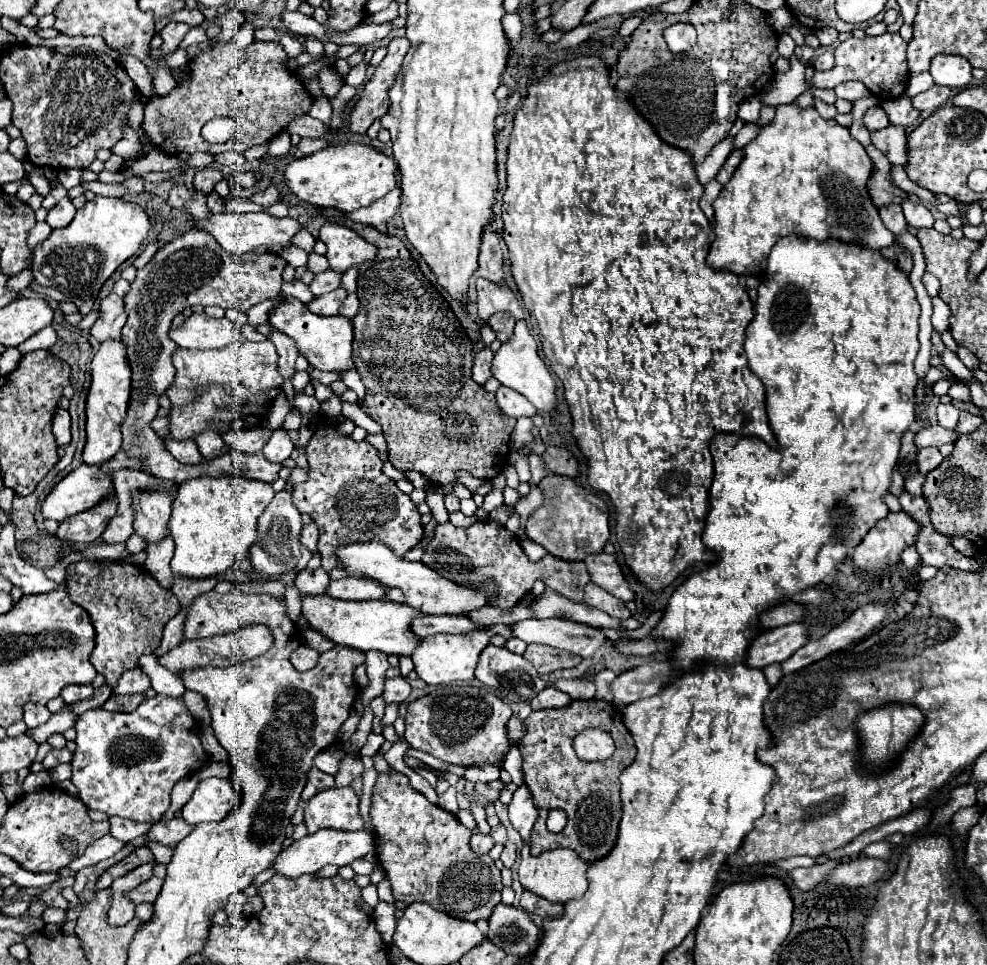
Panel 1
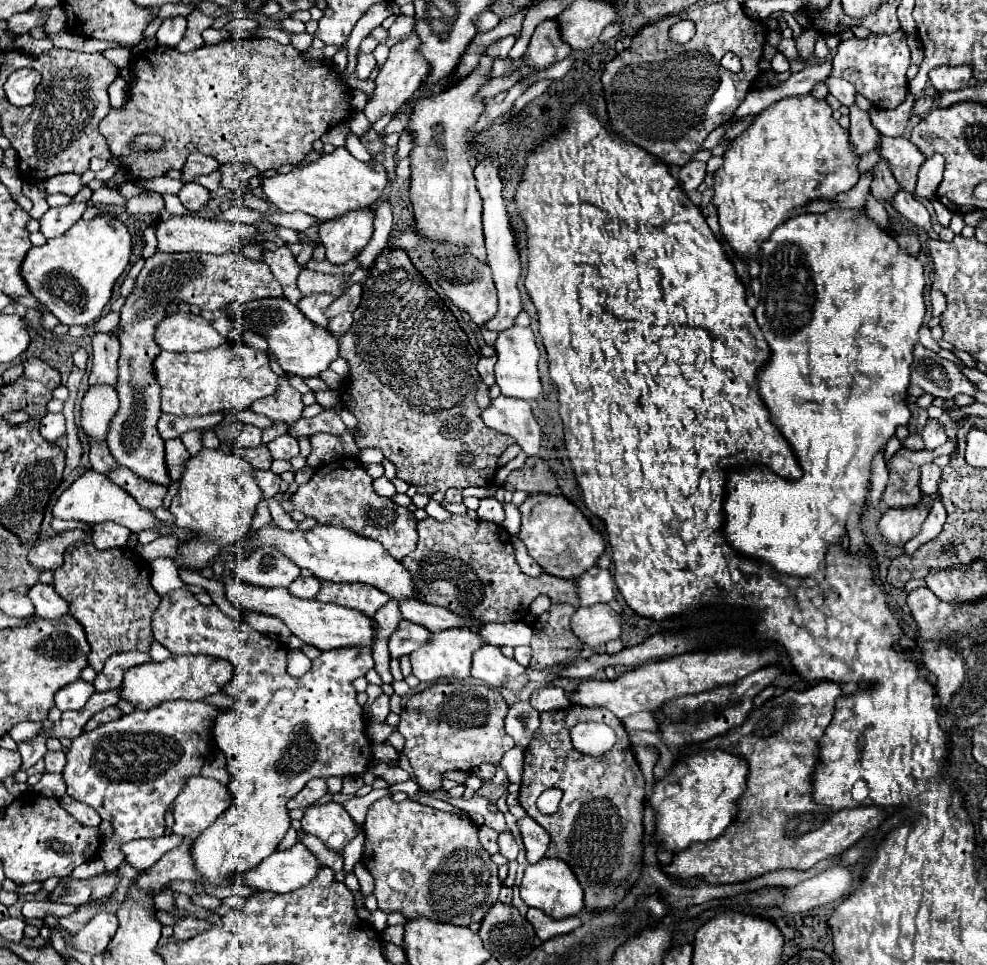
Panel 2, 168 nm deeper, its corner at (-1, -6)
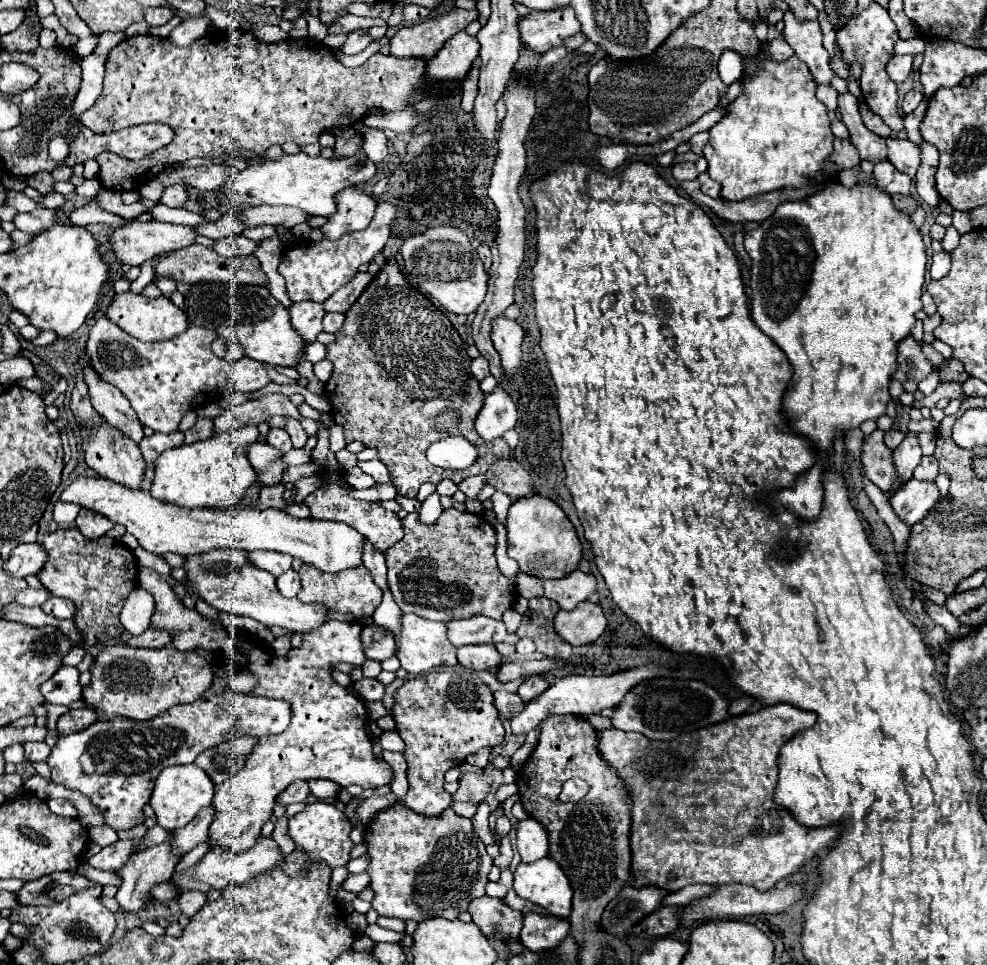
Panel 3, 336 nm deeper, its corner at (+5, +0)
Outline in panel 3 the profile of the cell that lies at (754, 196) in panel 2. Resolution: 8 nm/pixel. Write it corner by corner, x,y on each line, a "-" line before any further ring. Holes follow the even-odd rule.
758,52
754,58
746,58
744,70
744,94
738,96
730,106
728,114
710,130
710,140
704,146
704,158
708,160
708,174
716,180
722,190
720,198
728,202
742,202
746,198
768,194
780,188
800,188
808,184
828,182
834,178
826,172
826,164
830,162
834,134
830,130
828,110
816,98
816,82
804,62
796,56
778,64
774,60
766,60
758,64
764,54

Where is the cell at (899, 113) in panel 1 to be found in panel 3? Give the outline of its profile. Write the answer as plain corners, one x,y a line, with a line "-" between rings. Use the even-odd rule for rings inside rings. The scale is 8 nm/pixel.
860,102
860,114
862,114
862,120
864,120
866,128
872,130
874,134
878,134
882,138
888,138
892,134
892,130
884,124
884,120
878,114
872,114
872,110
868,110
868,106
864,102

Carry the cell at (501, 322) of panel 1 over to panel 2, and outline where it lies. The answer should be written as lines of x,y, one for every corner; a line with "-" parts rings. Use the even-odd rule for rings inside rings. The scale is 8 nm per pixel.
486,156
484,160
480,160
474,168
474,178
476,178
476,188
482,196
482,222
484,222
484,236
486,236
486,250
488,250
488,266
492,268
494,274
494,284
498,290
498,312
492,320
486,322
486,326
494,332
506,330
514,324
514,318
518,316
518,312
522,310
520,304
520,294
518,294
518,278
520,278
520,260
518,260
518,252
516,252
516,244
514,244
514,236
510,232
510,224
508,224
508,212
504,206
504,198
502,198
502,178
500,174
500,162
492,156

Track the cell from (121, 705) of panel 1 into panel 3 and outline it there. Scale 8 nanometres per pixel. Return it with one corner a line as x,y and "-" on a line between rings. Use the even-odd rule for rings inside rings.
92,708
82,710
70,710
58,718
58,730
60,734
72,734
88,728
92,722
98,720
98,714

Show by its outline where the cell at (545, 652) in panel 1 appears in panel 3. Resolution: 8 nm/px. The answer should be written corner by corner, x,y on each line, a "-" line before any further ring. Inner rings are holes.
546,596
532,598
528,612
522,616
522,624
516,630
520,638
530,638
536,650
550,658
570,658
572,646
568,646
554,630
554,616
560,610
556,602

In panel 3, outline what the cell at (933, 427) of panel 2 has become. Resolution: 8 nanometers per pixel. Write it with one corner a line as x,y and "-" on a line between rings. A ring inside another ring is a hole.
908,432
904,442
894,450
894,464
898,468
898,476
902,482
912,478
912,472
920,464
920,458
922,458
922,448
918,444
918,434

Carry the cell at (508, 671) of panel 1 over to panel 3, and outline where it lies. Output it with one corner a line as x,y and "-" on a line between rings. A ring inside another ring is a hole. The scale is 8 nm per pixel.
470,644
458,648
458,662
470,670
496,670
502,666
502,654
494,644

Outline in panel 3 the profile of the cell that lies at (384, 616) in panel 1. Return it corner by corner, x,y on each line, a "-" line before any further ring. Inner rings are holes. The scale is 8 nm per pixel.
212,550
208,554
188,556
184,568
200,598
204,598
218,612
224,610
230,614
248,616
266,626
282,626
300,634
312,632
330,620
328,608
324,604
304,604
298,598
284,598
276,588
276,578
248,564
248,558
242,550

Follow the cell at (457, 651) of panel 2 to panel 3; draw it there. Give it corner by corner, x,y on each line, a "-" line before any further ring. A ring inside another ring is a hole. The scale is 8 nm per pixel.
404,614
402,616
402,632
400,632
400,638
398,638
396,656
400,658
402,668
408,670
414,676
428,672
432,668
438,668
438,666
456,666
458,664
456,648
452,646
452,642
448,642
446,624
420,618
416,614

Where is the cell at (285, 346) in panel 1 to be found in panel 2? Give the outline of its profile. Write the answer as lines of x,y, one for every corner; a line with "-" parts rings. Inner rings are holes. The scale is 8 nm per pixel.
284,376
284,378
278,378
278,390
274,394
270,394
262,400
256,400
250,408
272,420
284,422
290,430
302,418
304,404
302,404
302,394
298,390
294,390
288,384
288,376

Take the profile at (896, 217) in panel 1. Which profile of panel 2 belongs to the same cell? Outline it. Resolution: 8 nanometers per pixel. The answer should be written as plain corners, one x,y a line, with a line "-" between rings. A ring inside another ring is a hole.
880,156
880,162
876,162
872,166
872,176
874,176
874,180
872,180
870,190
872,190
874,198
882,200
882,202
890,202
890,198
894,196
894,192
898,192
900,186
894,180
894,174
892,174
888,162
882,156

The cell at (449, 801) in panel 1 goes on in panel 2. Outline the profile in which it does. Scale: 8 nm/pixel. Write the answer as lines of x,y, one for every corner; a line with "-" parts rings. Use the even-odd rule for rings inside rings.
408,780
403,783
391,785
389,795
392,796
398,792
404,792
408,795
409,799
412,799
414,796
416,796
416,794
419,793
418,787
419,786
415,781

